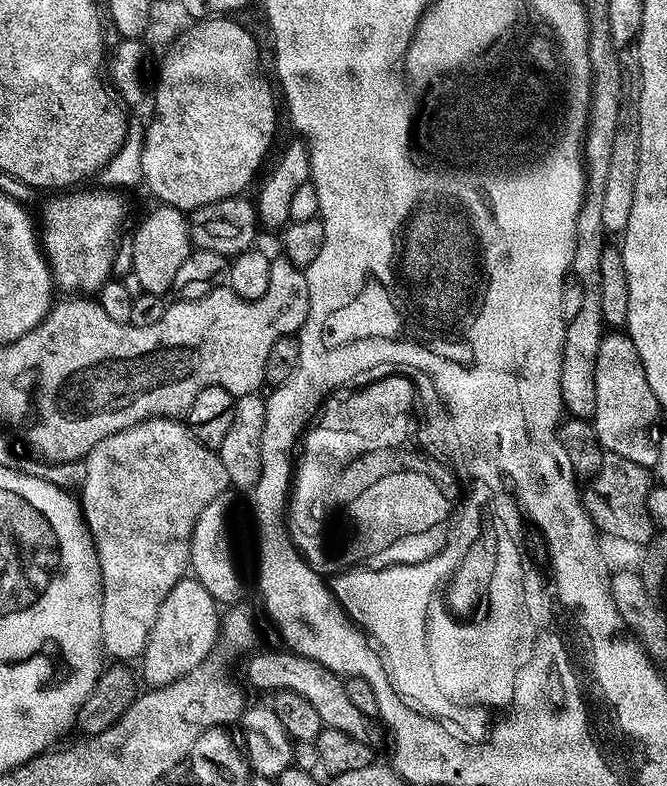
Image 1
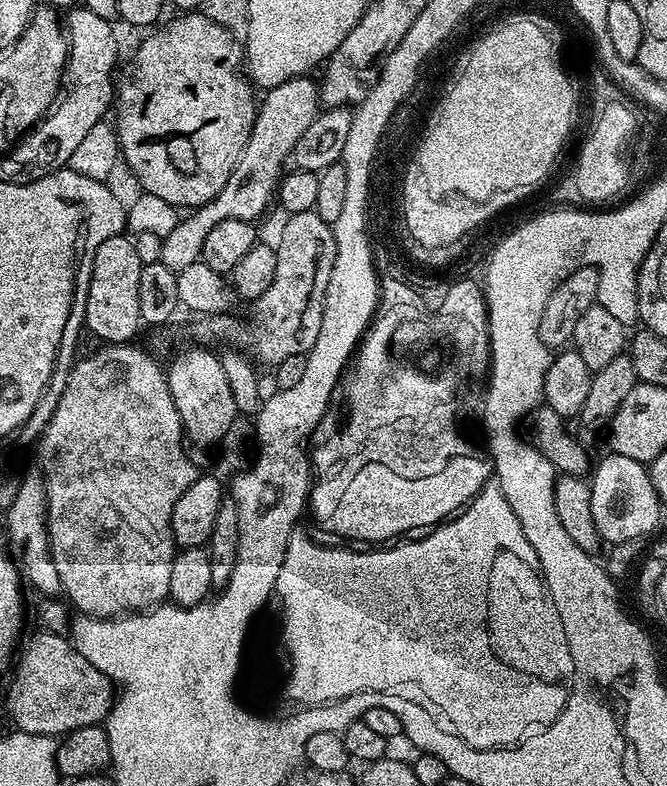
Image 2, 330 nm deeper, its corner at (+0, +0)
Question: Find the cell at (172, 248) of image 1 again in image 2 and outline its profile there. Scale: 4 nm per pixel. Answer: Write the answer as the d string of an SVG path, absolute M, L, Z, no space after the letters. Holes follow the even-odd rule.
M311 75L295 76L283 80L278 86L267 89L258 104L256 121L250 130L250 138L240 155L238 166L230 174L226 186L218 190L218 194L201 208L193 208L180 218L174 230L159 241L159 263L164 264L171 272L178 273L202 260L202 246L210 235L210 230L218 226L218 222L226 222L226 218L259 221L259 216L273 201L280 177L285 171L284 163L294 150L294 142L306 134L306 126L314 122L321 111L320 90L317 81Z

